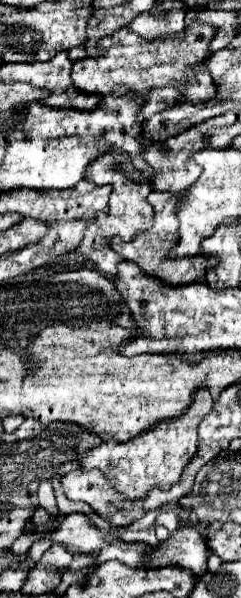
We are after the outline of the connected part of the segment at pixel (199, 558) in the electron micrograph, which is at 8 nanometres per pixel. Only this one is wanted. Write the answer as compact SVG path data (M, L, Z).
M183 508L177 520L177 530L171 532L165 542L153 548L153 556L149 556L149 568L177 564L181 568L193 570L193 574L199 578L207 572L207 558L211 552L199 530L189 524L189 508Z

